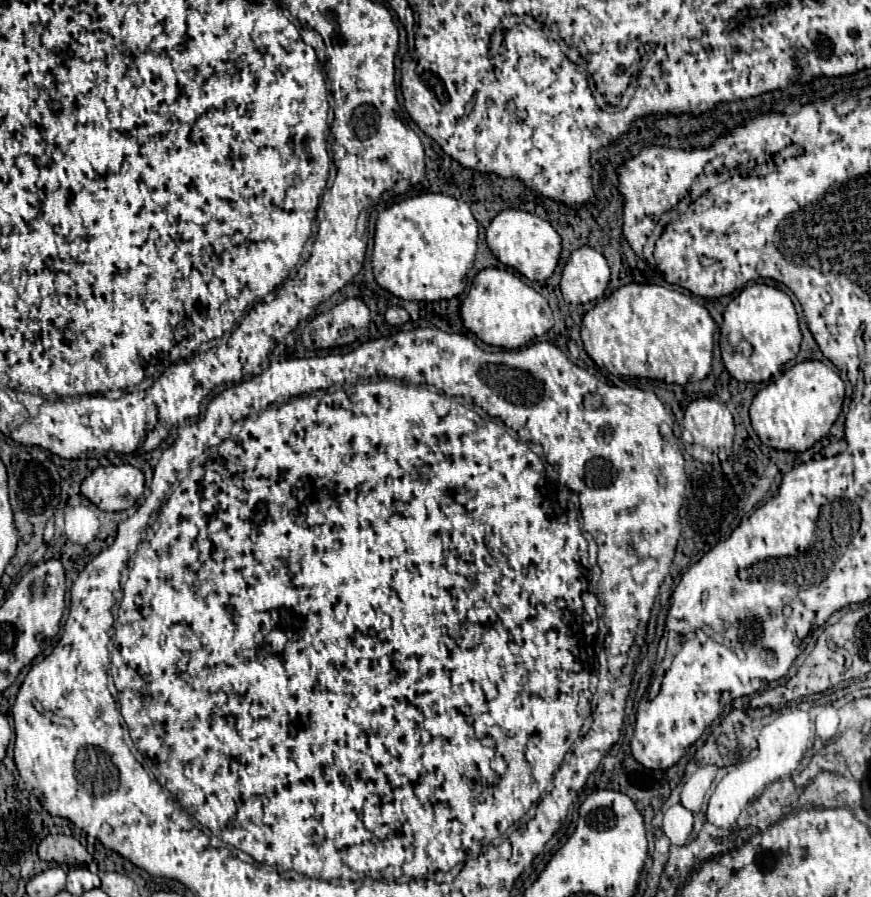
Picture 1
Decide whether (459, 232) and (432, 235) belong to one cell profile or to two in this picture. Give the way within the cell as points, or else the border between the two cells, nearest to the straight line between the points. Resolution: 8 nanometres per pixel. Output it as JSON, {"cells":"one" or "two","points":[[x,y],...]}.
{"cells":"one","points":[[447,227]]}

